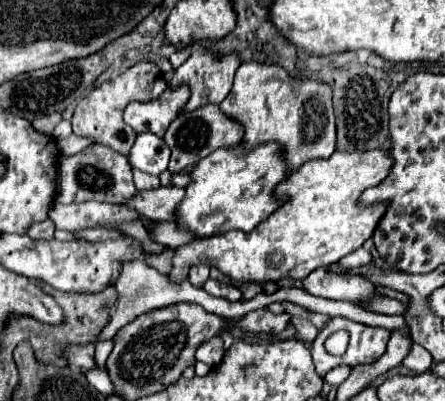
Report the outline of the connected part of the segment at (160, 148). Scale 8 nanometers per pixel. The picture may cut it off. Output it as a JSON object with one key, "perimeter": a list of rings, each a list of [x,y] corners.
{"perimeter":[[[139,134],[131,152],[129,152],[129,164],[145,174],[159,176],[163,170],[167,170],[171,150],[157,134]]]}

